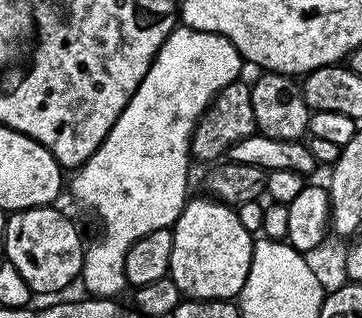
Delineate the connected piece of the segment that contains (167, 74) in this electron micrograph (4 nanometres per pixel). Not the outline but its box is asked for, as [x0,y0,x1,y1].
[71,26,246,298]

